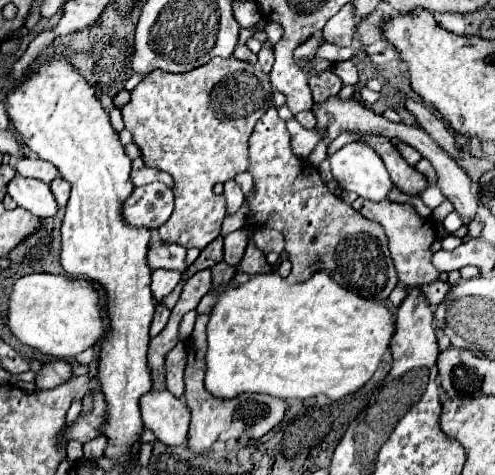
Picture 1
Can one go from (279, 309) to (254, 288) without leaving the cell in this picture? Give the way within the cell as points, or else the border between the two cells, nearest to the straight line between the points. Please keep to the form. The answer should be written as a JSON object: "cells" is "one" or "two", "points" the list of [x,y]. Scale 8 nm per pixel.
{"cells":"one","points":[[260,280]]}

